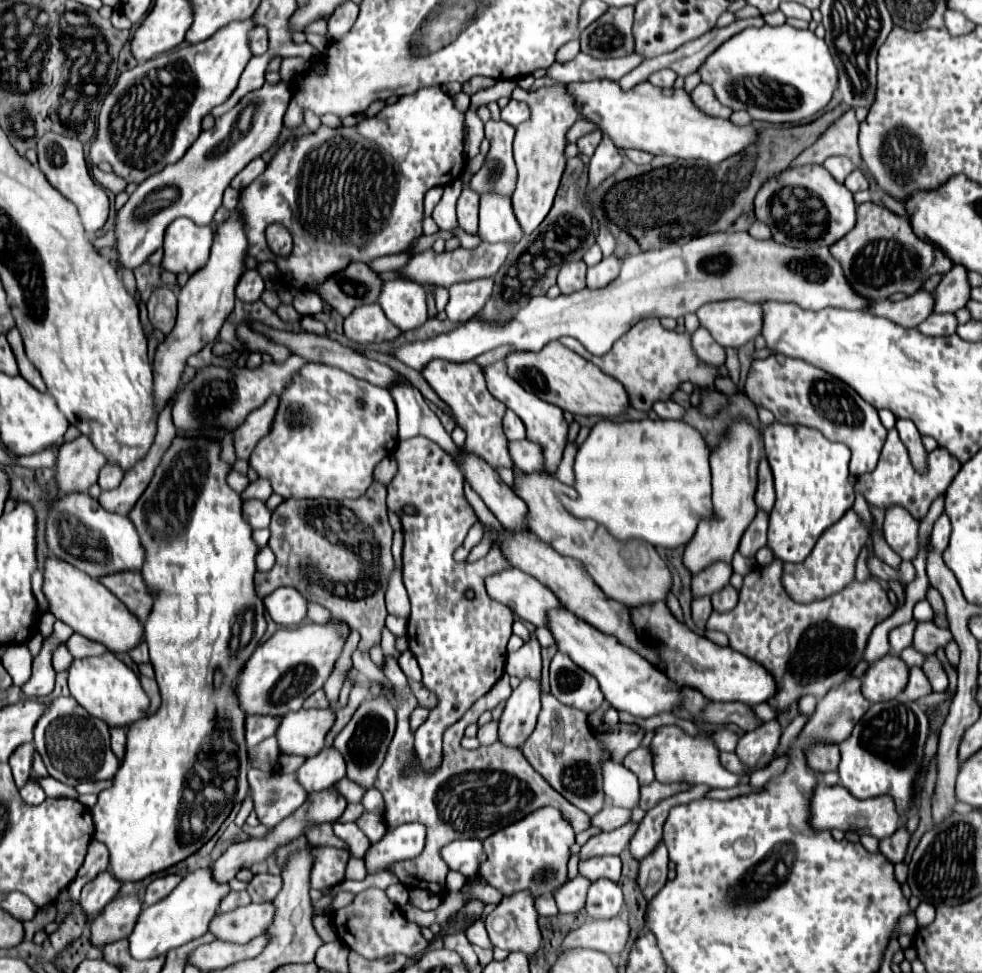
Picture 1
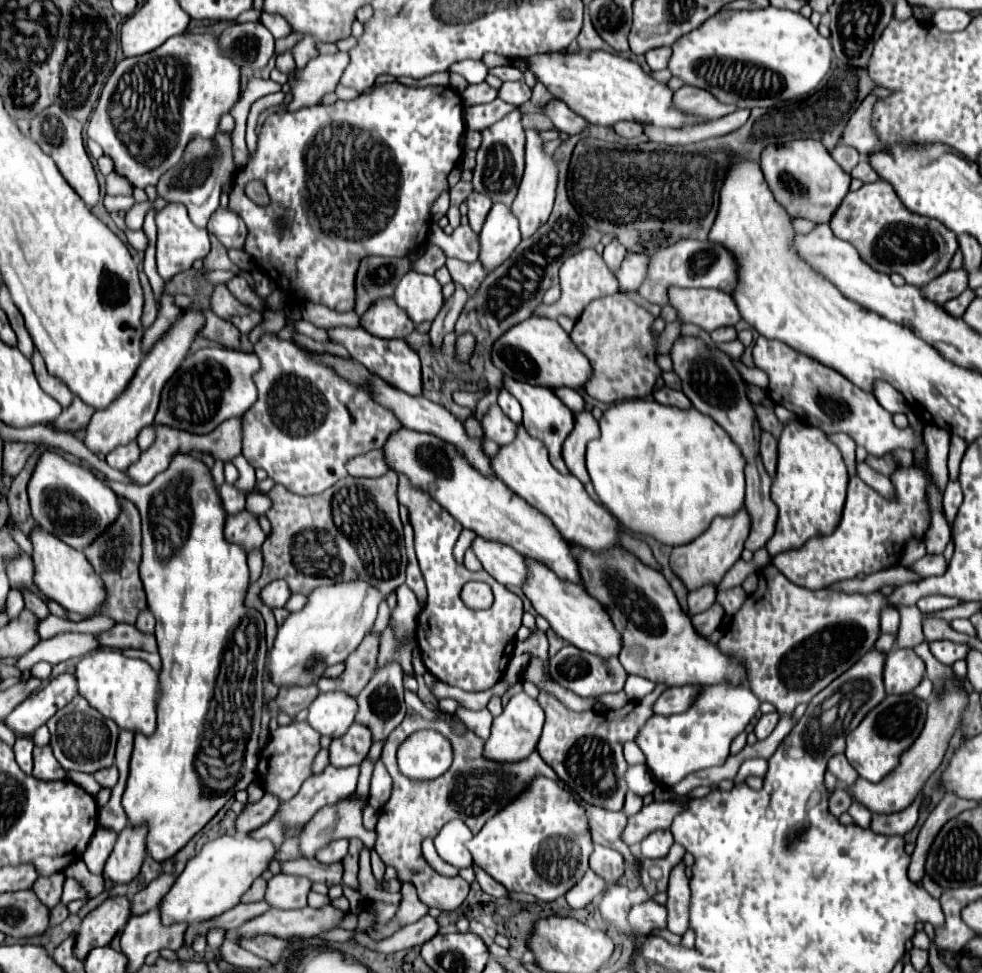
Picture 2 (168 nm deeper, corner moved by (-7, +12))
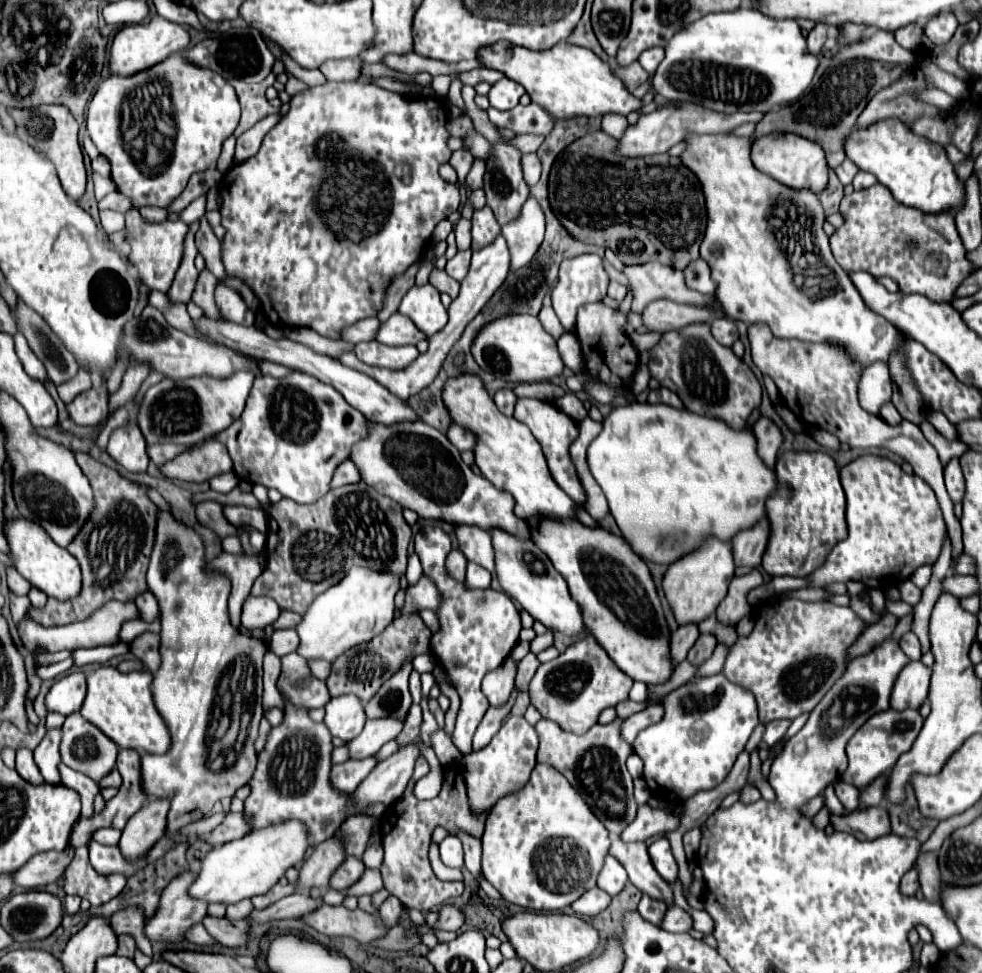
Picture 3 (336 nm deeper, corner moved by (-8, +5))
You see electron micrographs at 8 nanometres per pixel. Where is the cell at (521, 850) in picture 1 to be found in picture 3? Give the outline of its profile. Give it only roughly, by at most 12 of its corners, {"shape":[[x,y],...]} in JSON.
{"shape":[[549,765],[495,803],[485,879],[533,911],[595,887],[611,845]]}

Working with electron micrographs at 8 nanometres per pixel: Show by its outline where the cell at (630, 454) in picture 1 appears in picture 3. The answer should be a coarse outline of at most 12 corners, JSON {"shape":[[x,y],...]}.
{"shape":[[663,403],[605,417],[591,475],[671,565],[765,515],[751,431]]}

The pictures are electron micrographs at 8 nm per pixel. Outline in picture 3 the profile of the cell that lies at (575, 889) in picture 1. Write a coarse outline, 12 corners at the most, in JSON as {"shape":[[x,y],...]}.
{"shape":[[599,887],[573,901],[577,915],[599,915],[605,911],[611,897]]}

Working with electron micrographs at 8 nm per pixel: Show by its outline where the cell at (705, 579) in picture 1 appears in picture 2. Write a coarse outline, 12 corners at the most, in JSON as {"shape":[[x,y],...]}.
{"shape":[[702,586],[688,594],[692,616],[708,610],[716,600],[716,586]]}

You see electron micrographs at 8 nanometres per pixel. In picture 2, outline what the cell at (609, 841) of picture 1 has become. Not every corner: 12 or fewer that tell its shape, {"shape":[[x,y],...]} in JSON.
{"shape":[[652,802],[628,818],[626,844],[640,844],[654,830],[668,830],[684,802]]}

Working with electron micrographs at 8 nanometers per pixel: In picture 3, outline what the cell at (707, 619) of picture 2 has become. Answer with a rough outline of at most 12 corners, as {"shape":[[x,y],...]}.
{"shape":[[701,635],[689,649],[687,659],[701,665],[713,655],[717,641]]}

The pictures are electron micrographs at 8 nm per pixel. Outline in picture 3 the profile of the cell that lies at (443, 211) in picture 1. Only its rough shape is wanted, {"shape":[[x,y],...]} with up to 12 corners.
{"shape":[[461,217],[453,233],[459,251],[471,245],[471,221]]}

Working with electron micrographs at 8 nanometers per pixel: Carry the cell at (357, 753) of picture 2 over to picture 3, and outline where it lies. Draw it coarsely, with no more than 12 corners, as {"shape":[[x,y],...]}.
{"shape":[[371,719],[347,743],[349,759],[375,755],[403,729],[397,719]]}

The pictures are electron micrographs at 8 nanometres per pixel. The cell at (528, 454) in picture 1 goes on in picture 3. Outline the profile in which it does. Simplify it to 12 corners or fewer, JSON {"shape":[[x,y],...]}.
{"shape":[[451,425],[447,437],[459,451],[475,449],[475,433]]}

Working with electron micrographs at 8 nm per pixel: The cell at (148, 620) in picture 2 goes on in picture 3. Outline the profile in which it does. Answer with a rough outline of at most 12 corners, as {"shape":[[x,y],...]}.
{"shape":[[149,591],[135,599],[139,617],[151,623],[159,605]]}

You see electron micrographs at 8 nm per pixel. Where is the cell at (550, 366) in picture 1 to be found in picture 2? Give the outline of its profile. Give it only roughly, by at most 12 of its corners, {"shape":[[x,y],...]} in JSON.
{"shape":[[530,316],[492,346],[504,376],[578,390],[590,364],[556,320]]}

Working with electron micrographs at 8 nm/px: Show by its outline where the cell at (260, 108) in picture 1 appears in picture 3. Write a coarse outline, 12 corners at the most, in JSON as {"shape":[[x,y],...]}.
{"shape":[[207,217],[199,219],[195,243],[207,269],[229,279],[221,263],[221,243]]}

